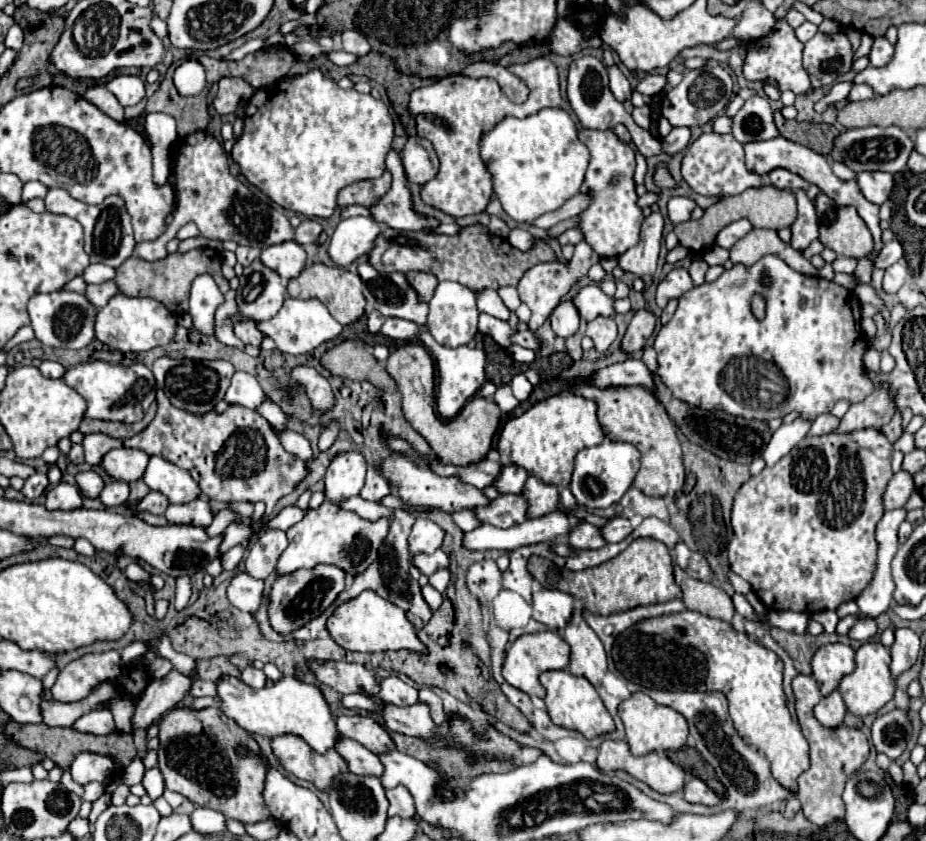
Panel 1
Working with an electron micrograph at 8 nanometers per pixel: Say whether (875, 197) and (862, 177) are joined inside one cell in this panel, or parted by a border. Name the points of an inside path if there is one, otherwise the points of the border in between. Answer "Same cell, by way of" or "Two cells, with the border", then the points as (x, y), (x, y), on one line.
Same cell, by way of (869, 187)

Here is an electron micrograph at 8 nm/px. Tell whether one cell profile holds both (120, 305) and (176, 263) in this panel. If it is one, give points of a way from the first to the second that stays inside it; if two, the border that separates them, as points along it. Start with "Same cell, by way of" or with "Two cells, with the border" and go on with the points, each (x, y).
Two cells, with the border (119, 293), (130, 297), (149, 297), (157, 300), (157, 302), (164, 304), (165, 308), (168, 308), (169, 312), (172, 312), (178, 318)

